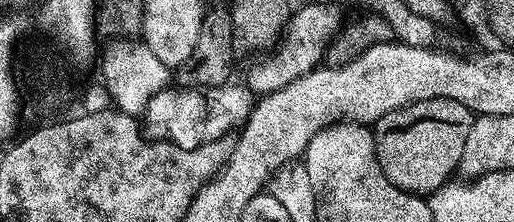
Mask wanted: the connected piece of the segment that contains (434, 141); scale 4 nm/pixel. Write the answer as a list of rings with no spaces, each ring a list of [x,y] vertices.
[[[431,98],[415,102],[379,118],[372,129],[373,150],[377,162],[386,179],[399,190],[409,192],[412,196],[428,197],[436,188],[442,188],[450,179],[449,175],[457,172],[457,164],[463,154],[463,142],[467,142],[467,130],[472,126],[474,117],[467,106],[451,102],[447,98]]]

